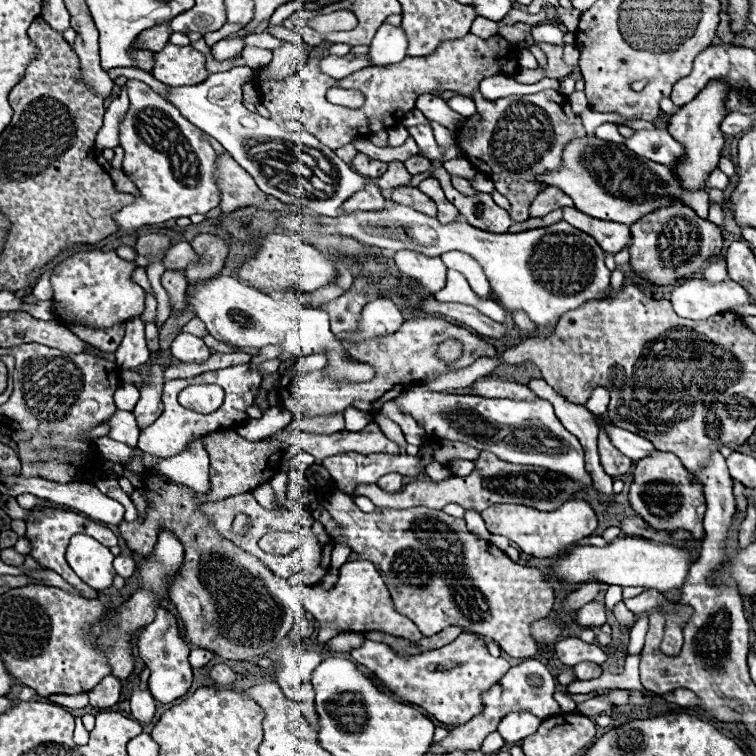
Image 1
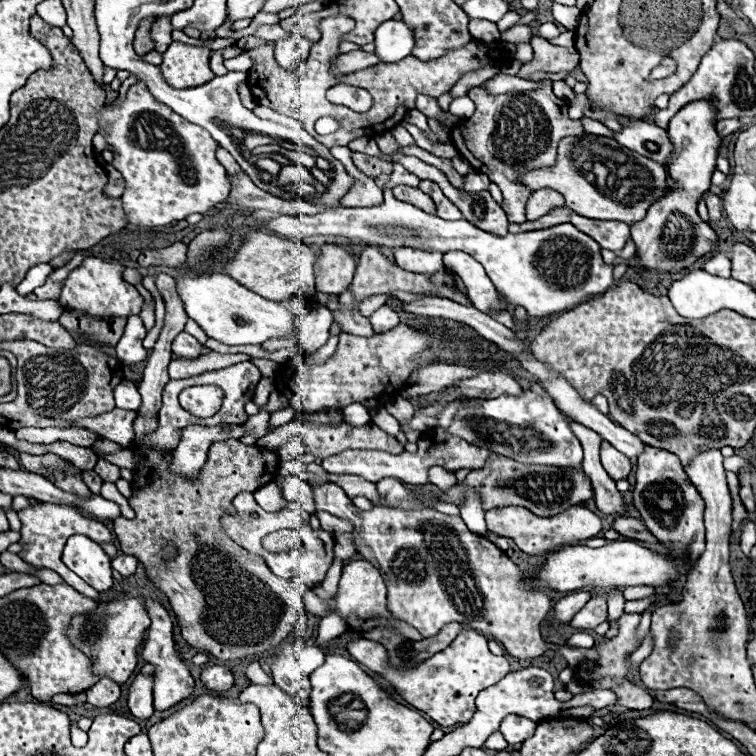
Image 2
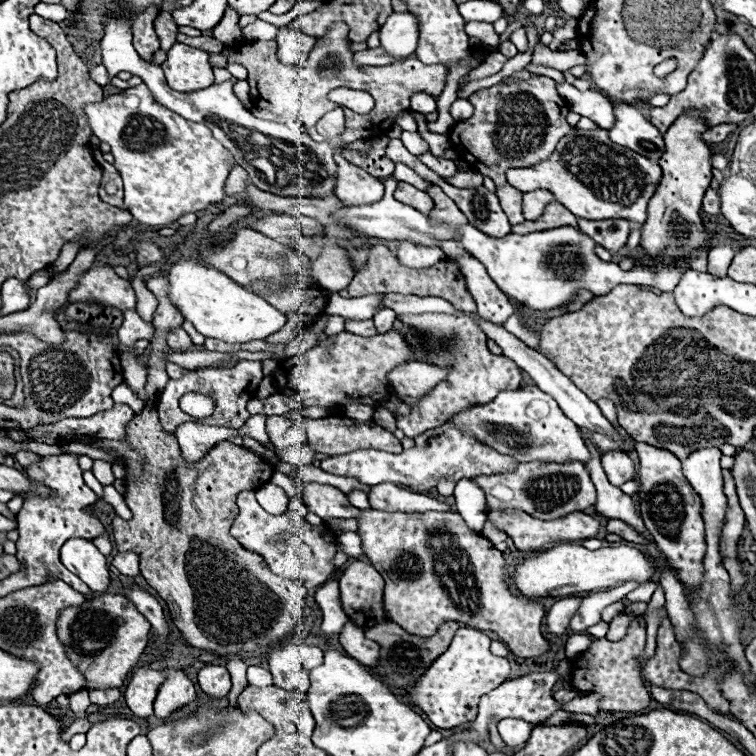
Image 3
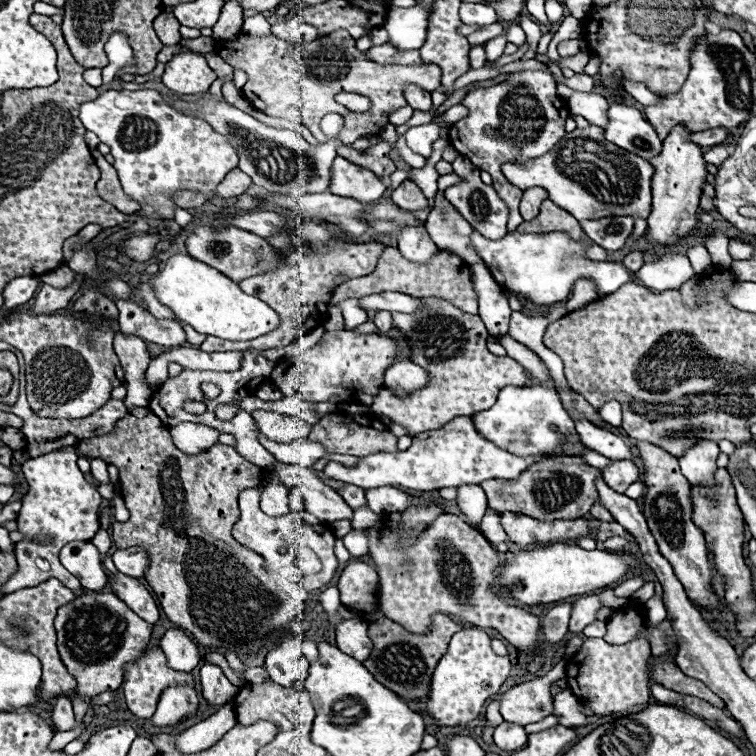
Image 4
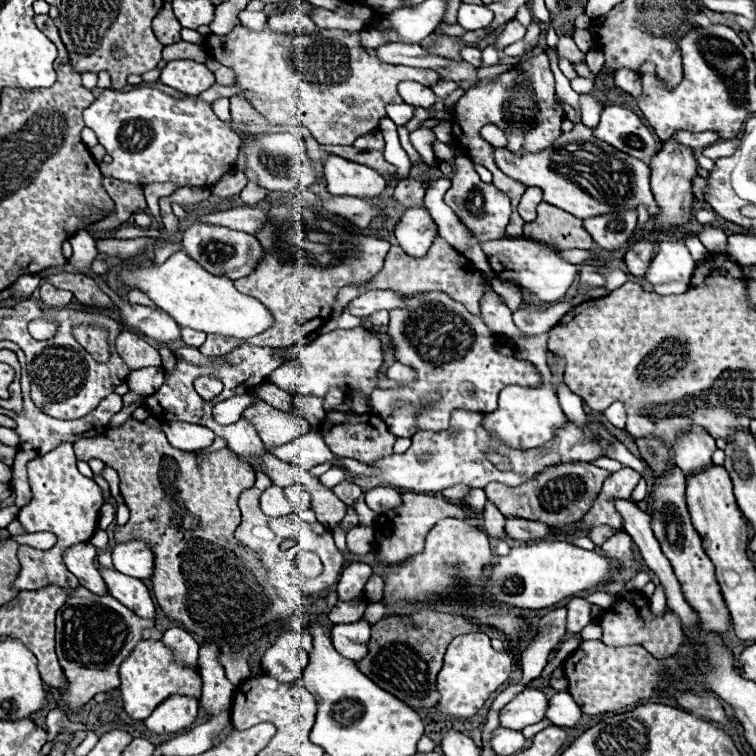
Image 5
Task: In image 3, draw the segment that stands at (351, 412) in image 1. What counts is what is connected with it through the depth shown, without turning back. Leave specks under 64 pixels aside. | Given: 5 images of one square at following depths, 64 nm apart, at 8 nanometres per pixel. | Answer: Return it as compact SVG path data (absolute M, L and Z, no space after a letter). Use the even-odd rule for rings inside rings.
M350 404L346 406L344 414L356 422L366 422L366 420L372 420L372 414L374 414L374 408L370 406L360 406L360 404Z

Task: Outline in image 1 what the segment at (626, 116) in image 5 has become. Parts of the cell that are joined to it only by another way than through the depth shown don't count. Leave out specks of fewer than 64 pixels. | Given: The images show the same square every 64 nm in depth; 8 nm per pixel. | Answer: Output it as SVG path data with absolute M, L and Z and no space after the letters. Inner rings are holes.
M664 128L636 130L630 138L626 138L624 144L632 152L664 166L674 166L684 156L682 144L678 144Z

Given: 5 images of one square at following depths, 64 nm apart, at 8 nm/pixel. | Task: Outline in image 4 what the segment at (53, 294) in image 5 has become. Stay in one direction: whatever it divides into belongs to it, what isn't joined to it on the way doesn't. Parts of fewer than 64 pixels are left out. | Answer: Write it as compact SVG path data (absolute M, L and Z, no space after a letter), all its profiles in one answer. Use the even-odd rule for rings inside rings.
M42 284L40 290L38 290L38 298L36 298L36 304L32 306L32 310L36 314L52 314L60 308L66 308L68 302L72 300L72 296L78 292L78 284L70 286L70 288L52 288L48 284Z

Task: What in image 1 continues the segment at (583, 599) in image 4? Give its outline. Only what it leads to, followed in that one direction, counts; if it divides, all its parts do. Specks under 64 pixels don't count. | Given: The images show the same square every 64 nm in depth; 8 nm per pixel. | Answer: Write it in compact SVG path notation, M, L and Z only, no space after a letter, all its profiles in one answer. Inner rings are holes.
M590 602L576 612L574 622L584 628L598 628L606 622L606 608L600 602Z

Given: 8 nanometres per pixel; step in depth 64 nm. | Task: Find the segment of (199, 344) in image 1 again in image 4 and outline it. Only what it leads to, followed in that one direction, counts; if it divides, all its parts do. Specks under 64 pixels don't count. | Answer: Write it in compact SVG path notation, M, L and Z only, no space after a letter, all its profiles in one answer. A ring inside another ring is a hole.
M114 300L120 316L120 332L140 336L148 342L162 344L168 348L182 346L186 342L186 334L176 320L156 320L146 308L140 308L134 300Z

